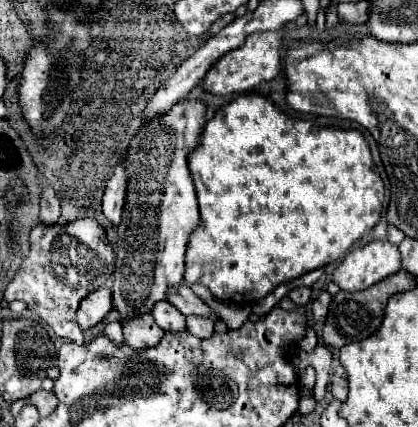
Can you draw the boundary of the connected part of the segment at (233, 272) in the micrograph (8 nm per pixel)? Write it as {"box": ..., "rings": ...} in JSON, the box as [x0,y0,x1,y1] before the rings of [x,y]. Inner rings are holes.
{"box":[185,95,383,305],"rings":[[[241,95],[227,103],[223,109],[219,109],[205,125],[205,129],[199,135],[197,147],[189,153],[189,171],[193,177],[193,185],[197,191],[197,201],[199,201],[199,225],[189,237],[189,247],[187,247],[187,273],[185,273],[185,283],[201,283],[209,287],[213,297],[221,301],[231,301],[231,303],[241,303],[249,305],[265,295],[269,295],[277,285],[287,283],[291,279],[301,277],[303,273],[309,273],[313,269],[321,269],[329,263],[341,261],[345,253],[351,249],[355,241],[361,239],[361,235],[369,229],[373,229],[381,217],[381,203],[383,203],[383,181],[379,177],[377,165],[373,163],[369,145],[365,137],[357,129],[333,129],[333,127],[319,127],[313,121],[303,121],[303,119],[293,119],[281,113],[271,99],[261,97],[261,95]]]}

